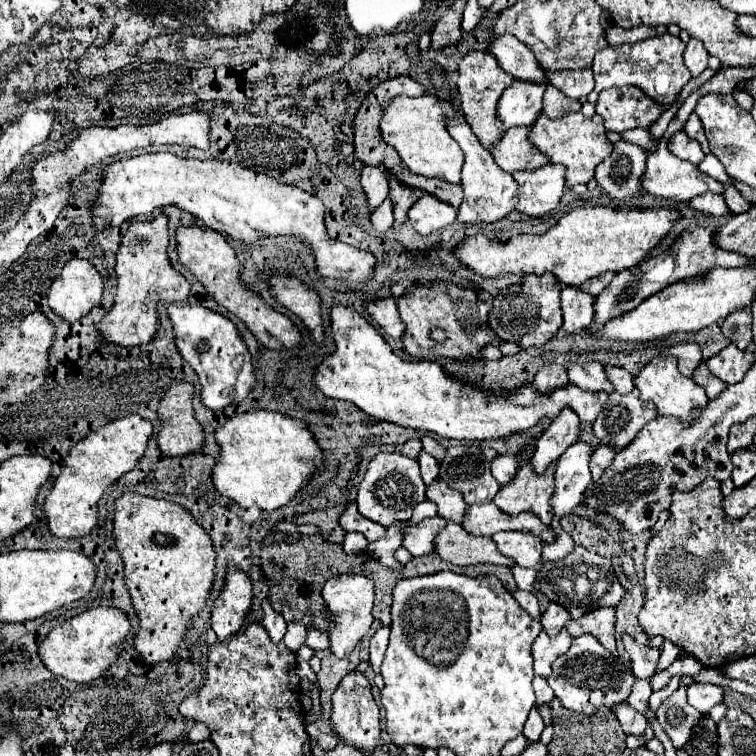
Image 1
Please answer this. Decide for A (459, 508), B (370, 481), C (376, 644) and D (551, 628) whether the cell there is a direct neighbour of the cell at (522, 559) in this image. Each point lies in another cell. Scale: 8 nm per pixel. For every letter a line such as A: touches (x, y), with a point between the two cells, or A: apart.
A: apart
B: apart
C: apart
D: apart

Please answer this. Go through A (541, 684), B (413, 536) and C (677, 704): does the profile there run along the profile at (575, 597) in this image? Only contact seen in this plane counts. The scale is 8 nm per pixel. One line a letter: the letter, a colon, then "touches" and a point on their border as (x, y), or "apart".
A: apart
B: apart
C: apart

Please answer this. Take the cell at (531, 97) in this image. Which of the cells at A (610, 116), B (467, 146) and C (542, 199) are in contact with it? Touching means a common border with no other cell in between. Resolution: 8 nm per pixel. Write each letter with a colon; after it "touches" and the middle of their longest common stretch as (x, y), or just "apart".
A: apart
B: apart
C: apart

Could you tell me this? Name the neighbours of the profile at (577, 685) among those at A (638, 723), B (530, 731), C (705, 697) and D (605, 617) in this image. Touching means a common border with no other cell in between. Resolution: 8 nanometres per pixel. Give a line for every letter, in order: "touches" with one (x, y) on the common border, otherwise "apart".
A: touches (618, 704)
B: apart
C: apart
D: touches (597, 640)

